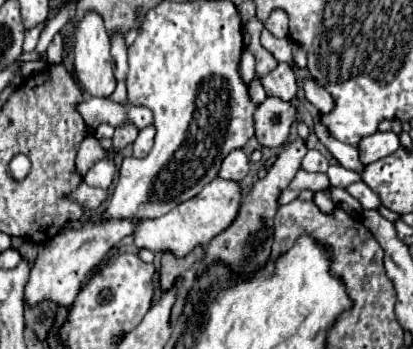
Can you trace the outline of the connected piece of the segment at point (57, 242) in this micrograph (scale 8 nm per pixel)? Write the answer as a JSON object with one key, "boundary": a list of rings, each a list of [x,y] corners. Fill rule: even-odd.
{"boundary":[[[130,219],[120,221],[102,221],[102,223],[88,223],[82,229],[58,233],[50,241],[42,241],[38,245],[38,257],[30,271],[30,279],[24,289],[24,301],[28,307],[36,307],[40,301],[54,301],[62,307],[70,307],[76,299],[86,277],[100,265],[104,255],[126,235],[136,229],[136,223]]]}

